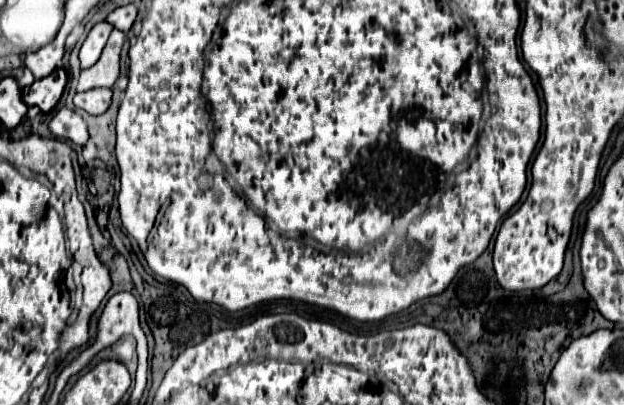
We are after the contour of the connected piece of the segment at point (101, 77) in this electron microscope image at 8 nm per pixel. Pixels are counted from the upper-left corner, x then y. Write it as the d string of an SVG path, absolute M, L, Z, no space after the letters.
M113 29L111 37L103 49L101 59L93 67L81 71L77 91L89 91L95 87L113 87L115 85L115 81L119 79L119 53L121 53L123 43L125 43L125 33L119 29Z

